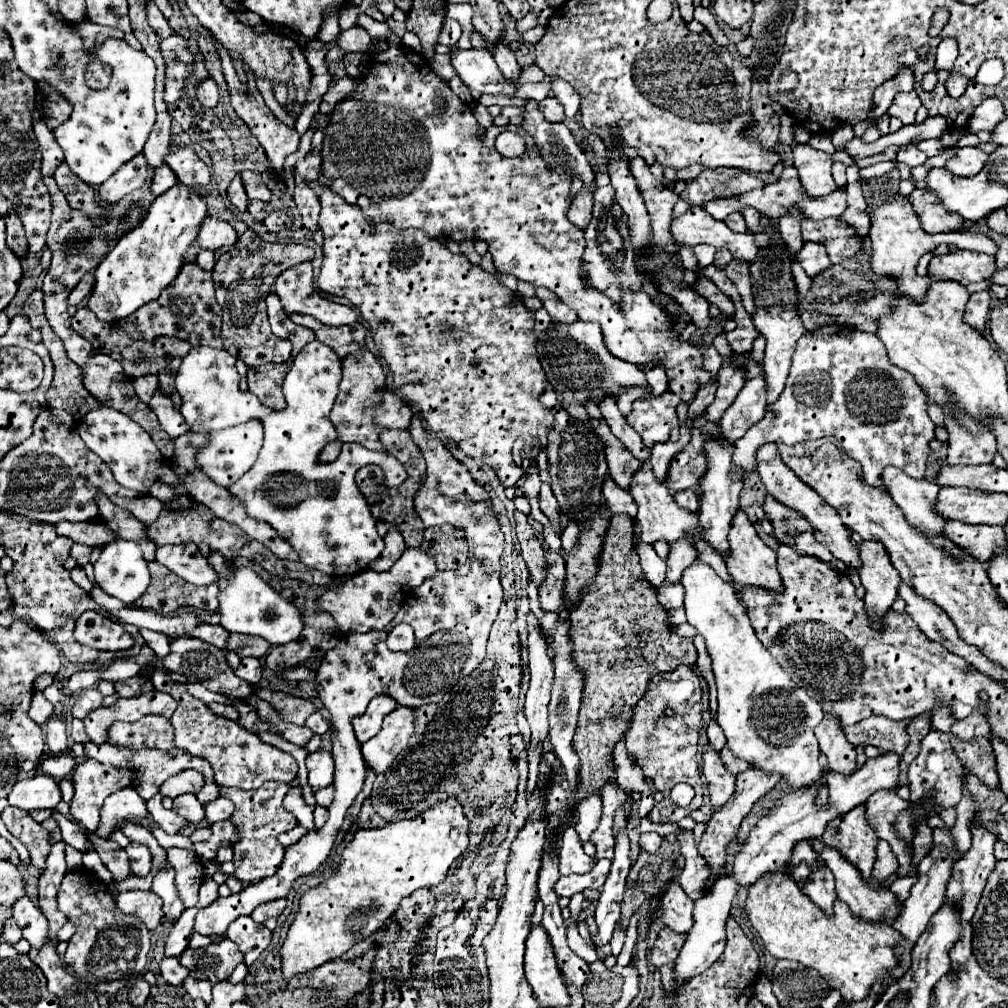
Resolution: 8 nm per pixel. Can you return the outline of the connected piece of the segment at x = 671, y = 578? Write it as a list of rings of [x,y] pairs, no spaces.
[[[682,537],[678,541],[674,541],[670,545],[670,553],[666,557],[666,565],[668,565],[668,573],[666,573],[666,581],[668,583],[680,583],[682,571],[696,561],[696,551],[694,551],[694,543],[690,543],[690,539]]]

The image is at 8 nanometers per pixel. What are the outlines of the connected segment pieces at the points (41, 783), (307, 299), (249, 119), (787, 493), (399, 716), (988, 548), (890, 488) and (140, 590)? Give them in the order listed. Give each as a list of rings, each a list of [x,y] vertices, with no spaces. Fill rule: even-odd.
[[[36,775],[32,779],[22,779],[12,787],[8,803],[12,807],[32,811],[32,809],[56,809],[62,801],[58,781],[50,775]]]
[[[310,261],[286,269],[276,279],[276,295],[280,297],[286,311],[310,315],[324,325],[350,325],[358,319],[358,313],[352,307],[328,301],[316,291]]]
[[[214,41],[214,47],[218,49],[218,55],[220,55],[220,61],[222,61],[222,71],[224,71],[224,79],[226,79],[226,85],[228,85],[228,93],[230,93],[230,101],[232,101],[234,111],[248,123],[250,131],[254,133],[254,137],[258,139],[258,143],[264,147],[264,151],[266,151],[266,155],[268,155],[272,167],[282,173],[282,169],[284,169],[284,159],[286,159],[290,153],[294,153],[294,151],[298,149],[298,145],[300,145],[300,135],[298,135],[294,129],[286,127],[282,121],[278,121],[278,119],[270,113],[270,109],[268,109],[266,105],[260,105],[260,103],[252,97],[252,93],[254,93],[252,85],[250,85],[250,83],[242,83],[242,81],[238,79],[238,73],[236,73],[236,69],[234,69],[232,59],[226,55],[226,49],[224,49],[218,41]]]
[[[768,443],[766,447],[762,445],[760,451],[758,451],[758,473],[762,477],[762,483],[766,485],[766,491],[776,497],[780,503],[786,503],[788,507],[800,511],[812,525],[814,525],[814,535],[816,539],[826,545],[832,555],[836,559],[840,559],[846,567],[852,567],[852,569],[860,569],[860,553],[858,553],[858,545],[852,541],[846,525],[842,523],[840,515],[830,507],[826,505],[826,501],[814,493],[810,487],[806,487],[806,483],[802,483],[796,475],[792,475],[792,471],[782,463],[780,455],[778,455],[778,449],[774,443]]]
[[[398,707],[386,715],[384,725],[376,737],[362,745],[362,755],[376,775],[384,773],[400,751],[408,747],[408,739],[414,733],[414,711]]]
[[[948,521],[946,537],[958,547],[966,547],[966,551],[970,551],[970,555],[980,563],[986,563],[998,545],[1006,545],[1006,535],[1000,525],[968,525]]]
[[[886,467],[882,471],[882,483],[884,483],[886,491],[890,493],[892,501],[904,511],[910,525],[926,531],[928,535],[944,535],[942,527],[944,527],[946,519],[942,519],[940,515],[934,513],[934,503],[936,503],[938,491],[940,491],[940,487],[936,483],[930,483],[926,479],[912,479],[912,477],[908,477],[904,471],[900,471],[896,467]]]
[[[120,538],[108,543],[94,563],[94,581],[102,591],[106,591],[110,597],[120,599],[124,605],[132,605],[136,599],[140,599],[150,585],[150,573],[139,545]]]

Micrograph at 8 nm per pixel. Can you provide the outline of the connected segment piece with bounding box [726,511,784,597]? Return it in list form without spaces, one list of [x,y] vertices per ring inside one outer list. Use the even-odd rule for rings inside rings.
[[[744,511],[736,513],[728,541],[730,541],[732,555],[726,559],[726,567],[728,567],[730,579],[734,583],[734,593],[738,597],[740,597],[740,591],[746,589],[746,587],[762,587],[762,589],[768,589],[768,591],[774,591],[774,593],[784,591],[780,573],[776,569],[776,553],[768,545],[764,545],[764,541],[756,535],[754,525],[748,521]]]

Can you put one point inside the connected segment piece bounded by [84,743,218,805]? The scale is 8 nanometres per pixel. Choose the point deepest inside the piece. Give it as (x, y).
(152, 768)

